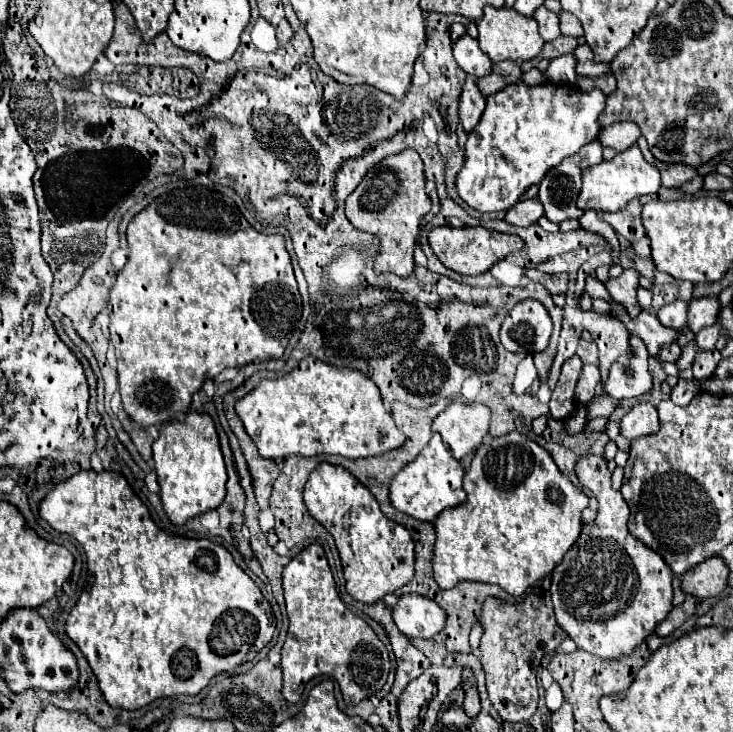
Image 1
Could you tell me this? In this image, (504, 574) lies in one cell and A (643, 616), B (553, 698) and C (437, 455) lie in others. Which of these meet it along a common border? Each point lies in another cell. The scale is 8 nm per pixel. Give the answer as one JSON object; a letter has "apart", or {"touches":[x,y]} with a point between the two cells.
{"A":{"touches":[568,550]},"B":"apart","C":{"touches":[458,504]}}

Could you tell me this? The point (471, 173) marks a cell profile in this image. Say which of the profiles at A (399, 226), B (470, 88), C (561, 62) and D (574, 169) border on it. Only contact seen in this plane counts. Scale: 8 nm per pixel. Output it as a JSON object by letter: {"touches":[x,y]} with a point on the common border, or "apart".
{"A":"apart","B":{"touches":[481,116]},"C":{"touches":[559,83]},"D":{"touches":[566,158]}}

